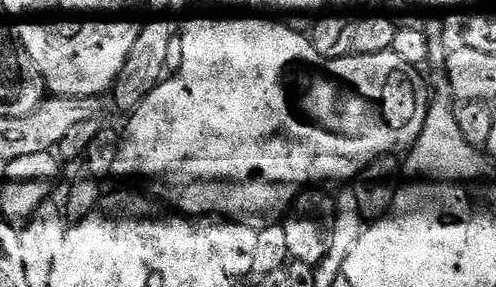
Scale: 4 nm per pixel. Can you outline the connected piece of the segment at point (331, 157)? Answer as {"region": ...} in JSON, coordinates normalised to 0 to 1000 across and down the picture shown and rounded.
{"region":[[[397,56],[391,70],[377,73],[363,101],[361,136],[369,153],[369,230],[361,233],[357,254],[329,275],[317,307],[304,314],[258,408],[260,436],[254,439],[252,460],[248,446],[240,537],[232,537],[226,610],[246,613],[252,627],[278,627],[302,686],[315,690],[327,714],[343,711],[349,721],[343,728],[381,760],[435,746],[464,770],[565,770],[591,721],[591,700],[625,648],[663,648],[655,641],[667,638],[669,627],[718,631],[736,589],[768,544],[808,537],[831,516],[853,453],[853,425],[865,394],[869,334],[857,324],[855,300],[841,282],[843,254],[817,226],[810,206],[800,202],[790,174],[754,195],[714,188],[698,195],[692,209],[661,213],[659,230],[647,233],[655,240],[629,237],[623,223],[607,223],[607,132],[579,94],[548,84],[542,70],[444,70],[438,56]]]}

